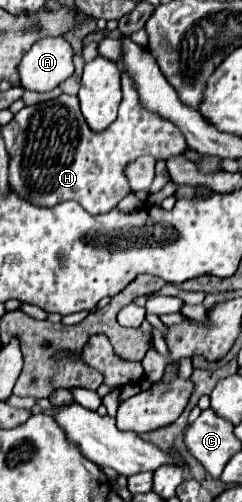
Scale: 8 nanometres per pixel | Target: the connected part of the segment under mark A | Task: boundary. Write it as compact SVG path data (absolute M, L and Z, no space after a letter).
M48 36L38 40L20 62L22 88L48 92L74 74L74 50L64 36Z

